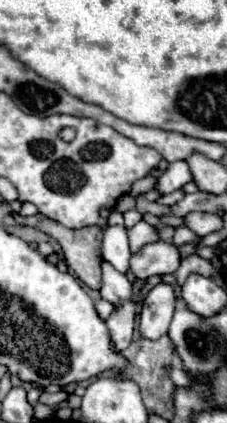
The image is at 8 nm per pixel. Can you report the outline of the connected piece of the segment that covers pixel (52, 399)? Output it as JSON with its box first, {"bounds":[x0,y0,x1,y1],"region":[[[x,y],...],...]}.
{"bounds":[38,391,68,405],"region":[[[58,391],[58,393],[42,393],[42,397],[38,401],[44,403],[44,405],[58,405],[58,403],[62,403],[66,399],[68,399],[68,393],[66,391]]]}

